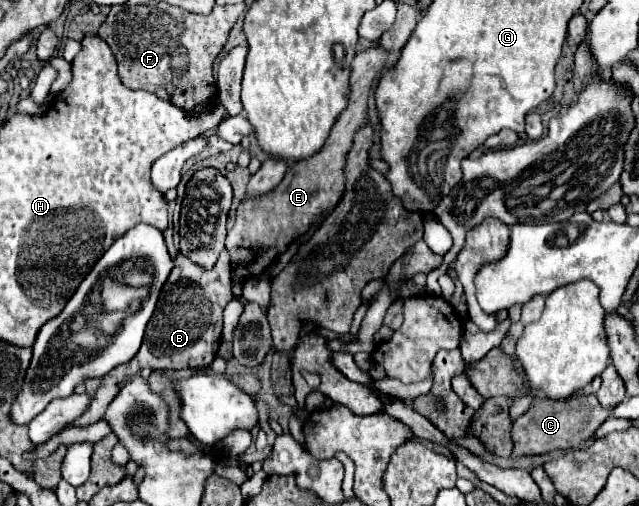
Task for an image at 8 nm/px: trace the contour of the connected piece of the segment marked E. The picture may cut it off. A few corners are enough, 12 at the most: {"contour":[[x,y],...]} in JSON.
{"contour":[[382,45],[358,51],[348,107],[320,153],[244,199],[226,237],[232,279],[258,275],[340,201],[368,123]]}

